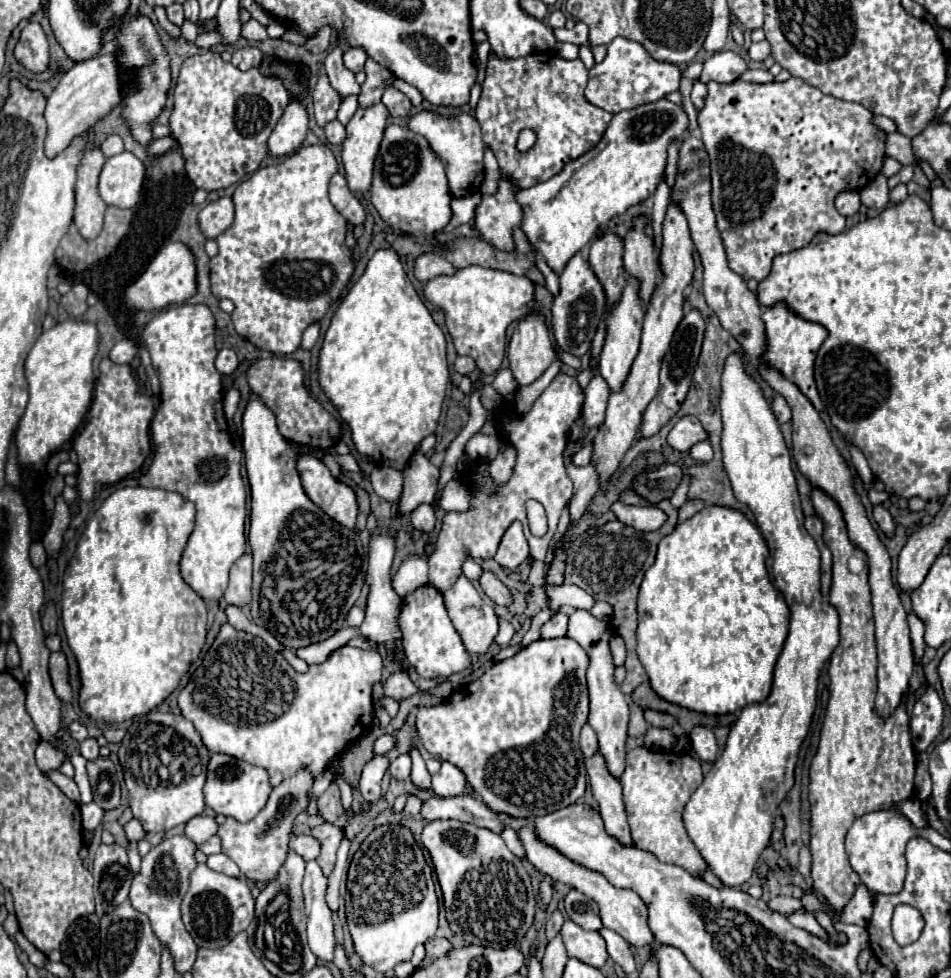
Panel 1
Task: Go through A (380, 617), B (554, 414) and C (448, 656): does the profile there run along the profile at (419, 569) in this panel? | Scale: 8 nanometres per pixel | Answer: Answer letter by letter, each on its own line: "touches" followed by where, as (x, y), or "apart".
A: touches (395, 591)
B: touches (428, 569)
C: touches (414, 590)

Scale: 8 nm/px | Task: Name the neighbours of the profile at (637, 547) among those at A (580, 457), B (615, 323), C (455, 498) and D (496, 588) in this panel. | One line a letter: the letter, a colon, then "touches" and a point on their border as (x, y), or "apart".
A: apart
B: apart
C: apart
D: apart

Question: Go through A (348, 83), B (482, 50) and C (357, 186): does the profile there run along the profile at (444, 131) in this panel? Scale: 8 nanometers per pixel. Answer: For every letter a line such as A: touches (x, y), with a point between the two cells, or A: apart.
A: apart
B: apart
C: apart

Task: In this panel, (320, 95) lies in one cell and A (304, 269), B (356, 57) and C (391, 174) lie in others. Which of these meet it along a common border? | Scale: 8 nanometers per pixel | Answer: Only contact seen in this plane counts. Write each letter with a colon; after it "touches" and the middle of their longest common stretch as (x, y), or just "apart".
A: apart
B: apart
C: apart

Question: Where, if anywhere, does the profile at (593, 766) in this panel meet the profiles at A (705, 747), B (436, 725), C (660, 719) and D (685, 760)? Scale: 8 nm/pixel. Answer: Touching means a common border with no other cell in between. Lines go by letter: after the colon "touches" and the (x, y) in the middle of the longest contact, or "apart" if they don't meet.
A: apart
B: touches (585, 767)
C: apart
D: touches (625, 810)

